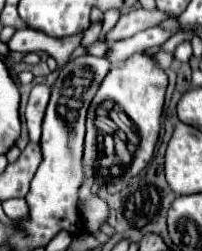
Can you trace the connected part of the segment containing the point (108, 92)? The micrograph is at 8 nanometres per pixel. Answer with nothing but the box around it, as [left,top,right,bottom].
[95,52,167,194]

